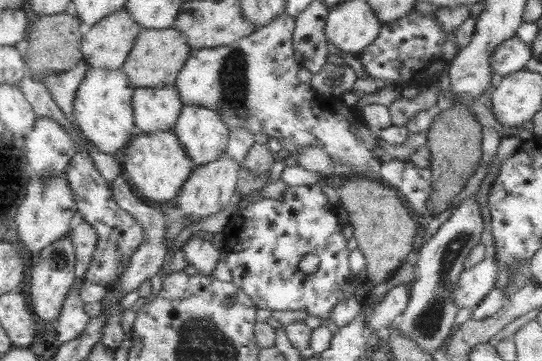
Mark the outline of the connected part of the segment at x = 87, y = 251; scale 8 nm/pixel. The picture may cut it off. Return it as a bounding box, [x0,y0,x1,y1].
[71,221,97,280]

